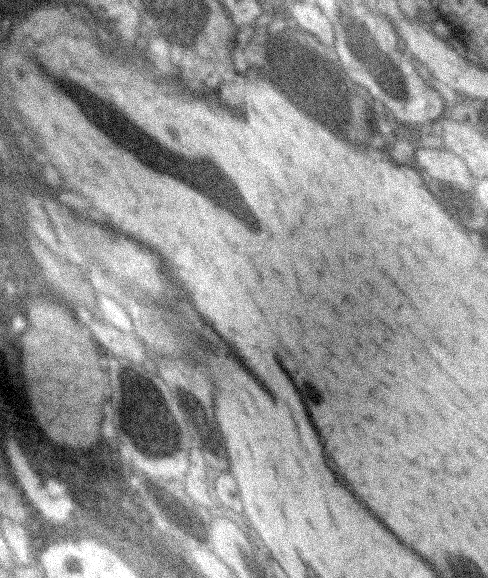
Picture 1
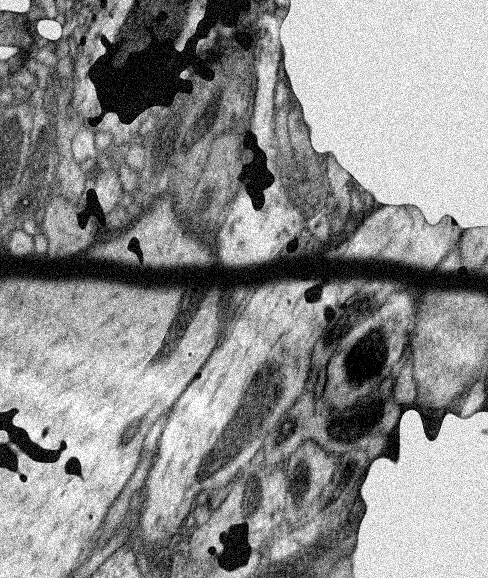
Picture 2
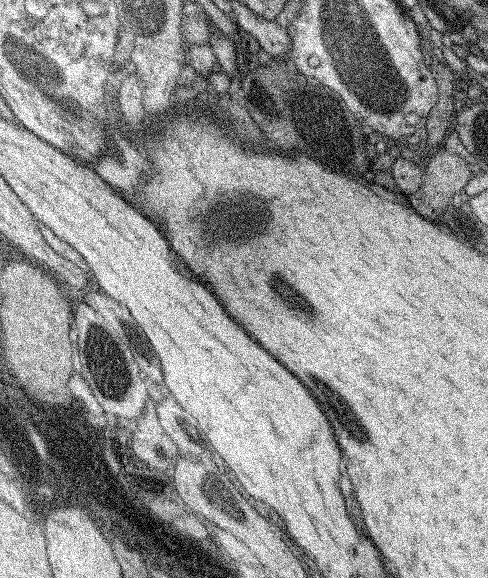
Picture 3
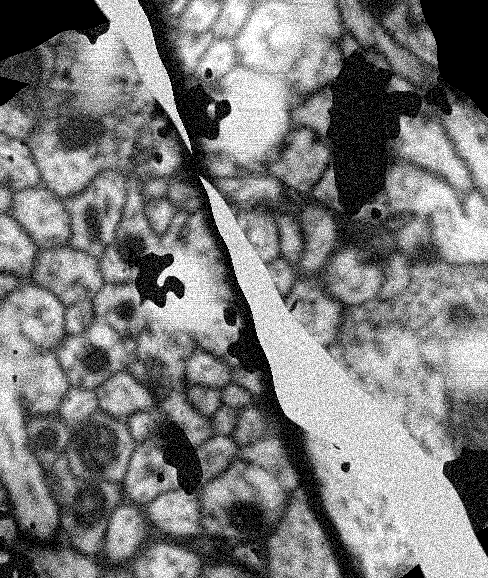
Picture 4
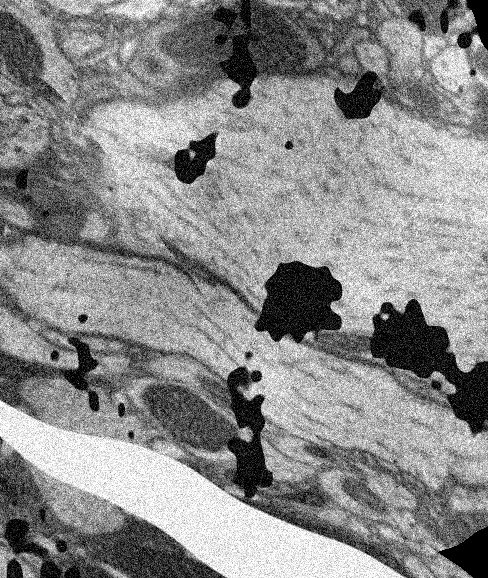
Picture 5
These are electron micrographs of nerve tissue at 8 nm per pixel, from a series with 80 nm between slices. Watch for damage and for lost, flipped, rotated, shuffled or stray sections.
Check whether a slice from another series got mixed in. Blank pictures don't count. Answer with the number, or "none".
4

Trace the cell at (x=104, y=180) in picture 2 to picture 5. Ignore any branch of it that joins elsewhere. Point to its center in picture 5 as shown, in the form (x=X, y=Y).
(x=374, y=58)

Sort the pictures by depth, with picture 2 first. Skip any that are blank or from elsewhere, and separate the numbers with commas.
2, 3, 5, 1

